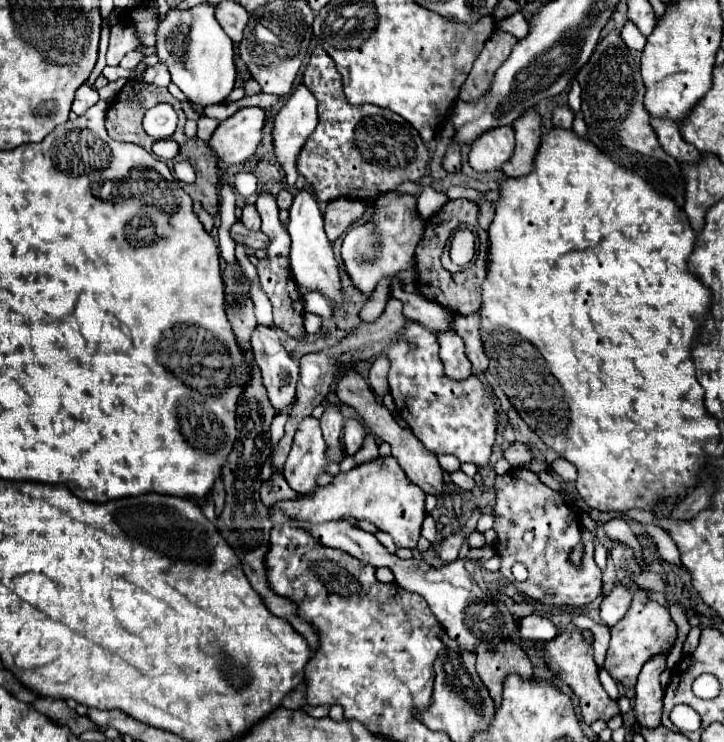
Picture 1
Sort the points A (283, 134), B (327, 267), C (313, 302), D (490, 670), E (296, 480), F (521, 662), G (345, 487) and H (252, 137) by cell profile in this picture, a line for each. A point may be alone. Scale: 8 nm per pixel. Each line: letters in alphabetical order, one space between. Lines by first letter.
A
B
C
D F
E
G
H

